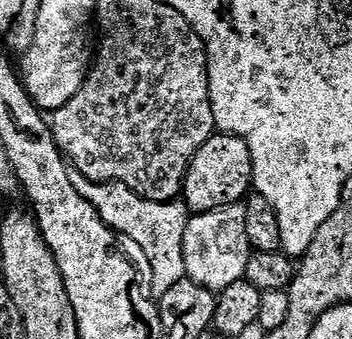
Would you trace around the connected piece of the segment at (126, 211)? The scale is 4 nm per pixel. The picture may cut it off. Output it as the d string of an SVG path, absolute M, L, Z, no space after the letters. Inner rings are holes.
M68 166L69 181L73 181L73 189L97 209L97 213L107 222L112 229L120 231L125 237L137 241L137 245L143 247L147 255L147 267L151 271L151 283L149 291L152 296L161 297L177 285L187 273L185 269L185 257L181 244L185 241L185 229L189 212L182 202L172 201L170 203L158 203L143 199L136 191L131 191L121 183L94 183L91 179L86 179L76 167ZM162 227L167 227L168 243L163 243L159 235L151 235L154 231L159 231Z

